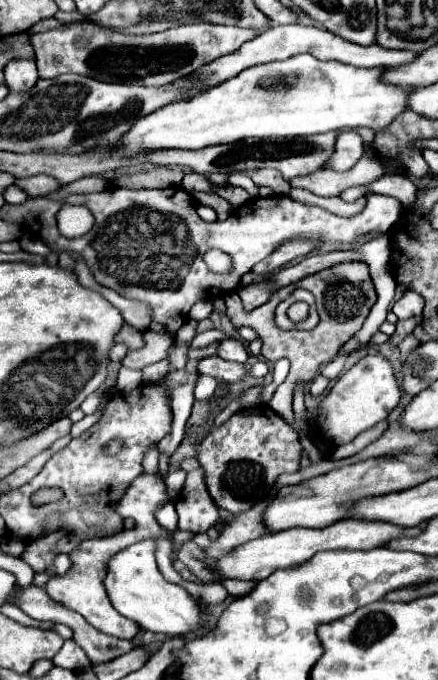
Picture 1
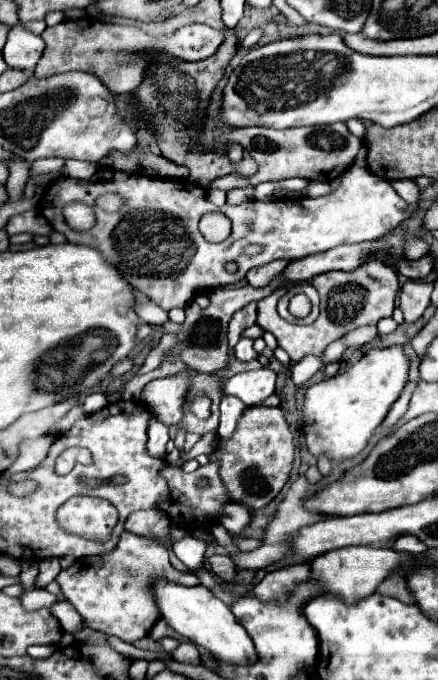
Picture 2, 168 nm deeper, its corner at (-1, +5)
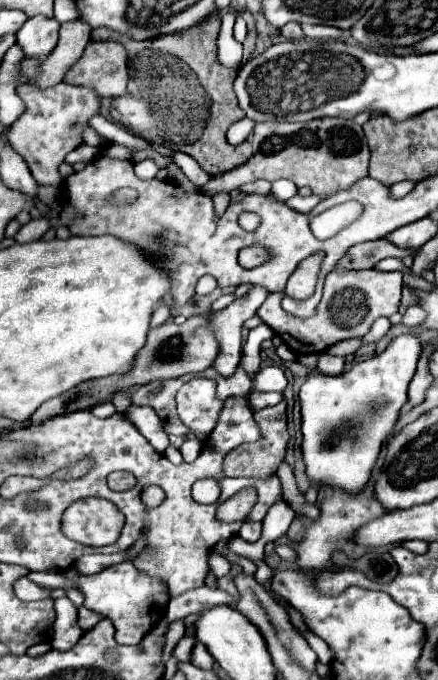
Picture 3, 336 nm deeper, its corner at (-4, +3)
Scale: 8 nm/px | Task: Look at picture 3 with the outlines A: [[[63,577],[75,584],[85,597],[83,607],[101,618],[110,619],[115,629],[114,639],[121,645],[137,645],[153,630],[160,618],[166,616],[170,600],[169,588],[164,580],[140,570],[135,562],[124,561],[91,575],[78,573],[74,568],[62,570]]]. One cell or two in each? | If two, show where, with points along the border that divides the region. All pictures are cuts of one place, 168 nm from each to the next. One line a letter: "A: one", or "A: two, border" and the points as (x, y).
A: one

